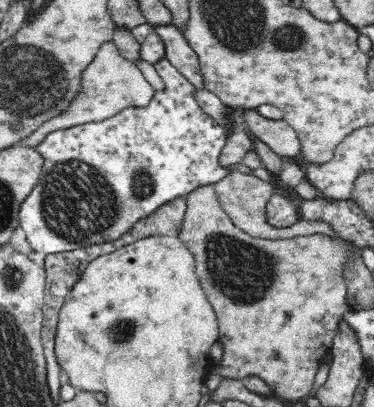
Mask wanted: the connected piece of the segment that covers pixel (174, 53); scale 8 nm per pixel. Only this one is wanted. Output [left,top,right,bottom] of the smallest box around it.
[151,24,204,89]

